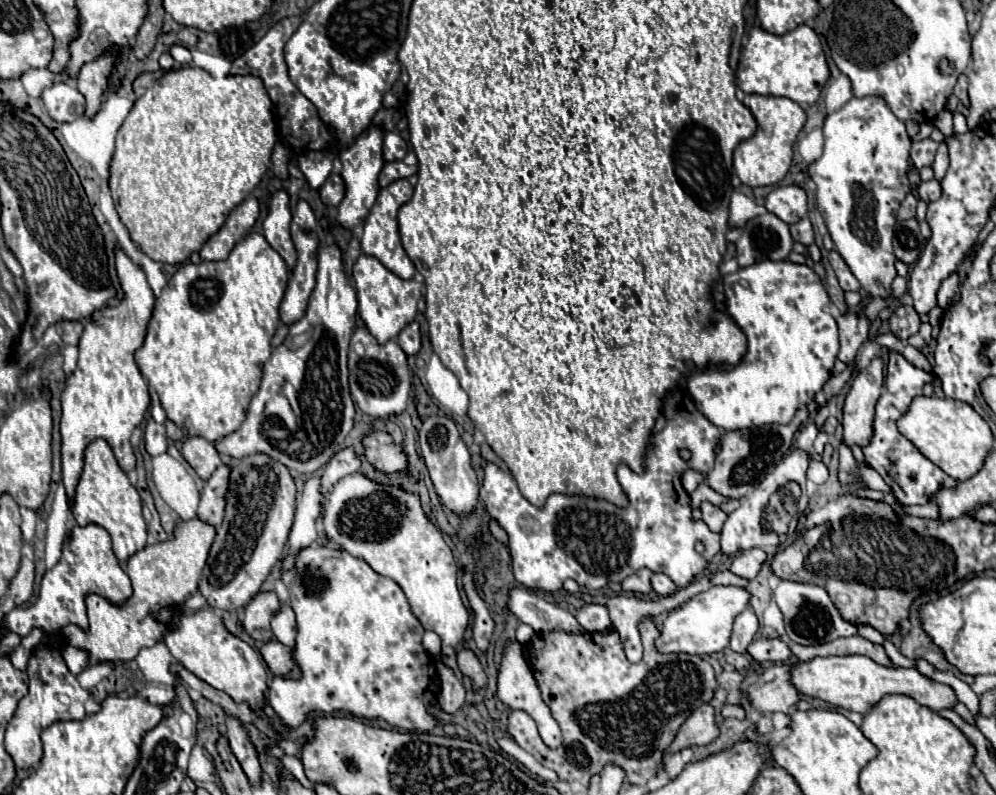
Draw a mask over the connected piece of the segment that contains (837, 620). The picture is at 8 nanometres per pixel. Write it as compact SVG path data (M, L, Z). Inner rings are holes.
M780 581L780 585L774 591L774 601L778 603L782 615L784 615L784 625L786 625L786 635L790 641L800 643L800 645L822 645L828 641L834 641L838 637L852 637L856 635L856 625L848 623L840 617L838 609L834 607L832 599L828 593L810 583L796 583L796 581Z

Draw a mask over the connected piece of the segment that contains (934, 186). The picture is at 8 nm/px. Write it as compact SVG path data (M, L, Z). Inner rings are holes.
M936 179L926 181L926 183L920 183L918 193L920 193L920 199L922 199L924 203L932 203L934 199L940 197L940 183L938 183Z

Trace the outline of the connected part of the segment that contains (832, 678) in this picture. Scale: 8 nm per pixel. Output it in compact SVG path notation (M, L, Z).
M846 655L846 657L814 657L812 661L796 661L790 665L790 683L800 695L822 699L834 707L842 707L856 713L870 711L884 695L900 693L916 699L920 705L930 707L932 711L950 709L958 703L954 691L948 685L936 683L916 669L888 669L864 655Z

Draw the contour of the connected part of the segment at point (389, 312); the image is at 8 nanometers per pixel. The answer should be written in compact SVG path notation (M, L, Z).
M360 255L354 265L354 283L358 291L358 315L366 323L366 329L374 335L374 339L384 345L390 339L396 339L398 333L414 321L418 309L416 303L422 297L422 287L414 279L400 279L392 271L388 271L376 257Z

